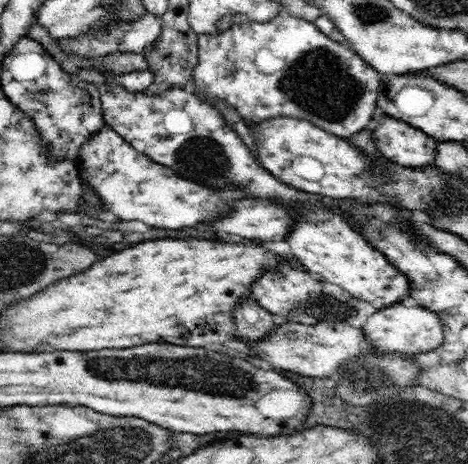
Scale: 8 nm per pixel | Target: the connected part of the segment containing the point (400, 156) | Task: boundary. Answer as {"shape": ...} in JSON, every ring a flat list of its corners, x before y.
{"shape":[[386,116,374,130,374,140,384,160,396,162,401,167,432,165,436,156,434,138,392,116]]}

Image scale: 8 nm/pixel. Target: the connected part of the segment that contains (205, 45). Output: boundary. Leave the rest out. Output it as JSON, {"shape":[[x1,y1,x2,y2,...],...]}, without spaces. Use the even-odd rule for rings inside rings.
{"shape":[[284,8,265,23,248,21,234,24,229,30,216,34,199,34,198,46,192,80,198,90,197,94,212,105,216,102,230,104,247,122,262,122,276,116,294,116,333,135,349,139,372,120,381,85,378,81,379,72,364,62,350,46,325,36,314,22,292,16]]}

